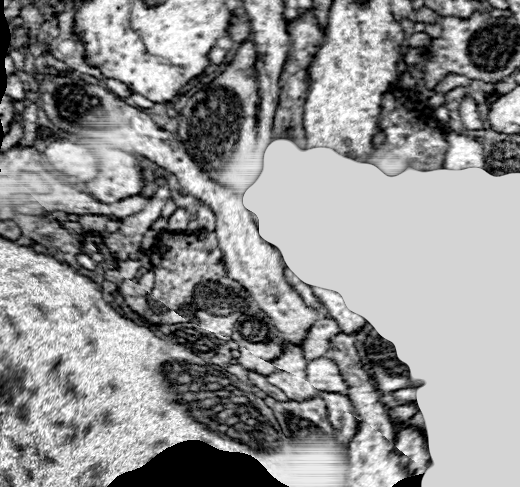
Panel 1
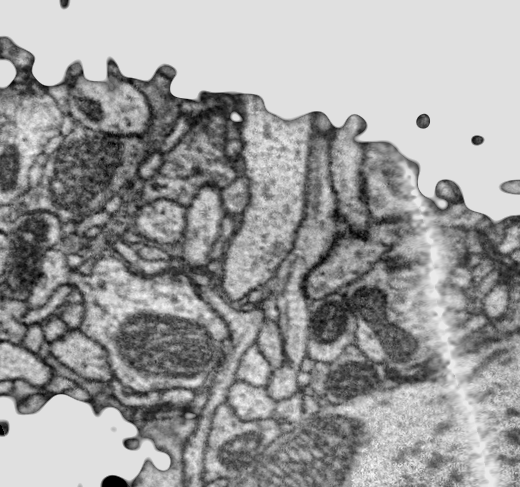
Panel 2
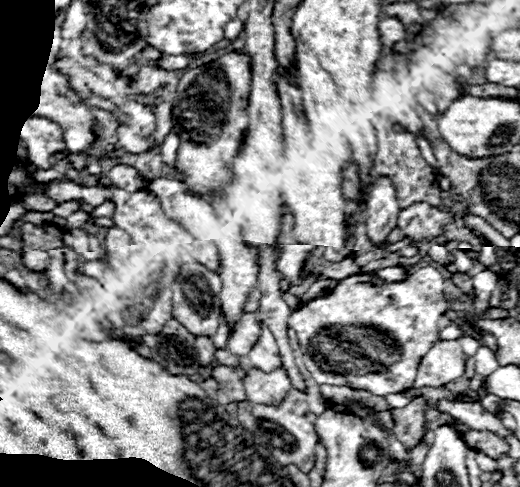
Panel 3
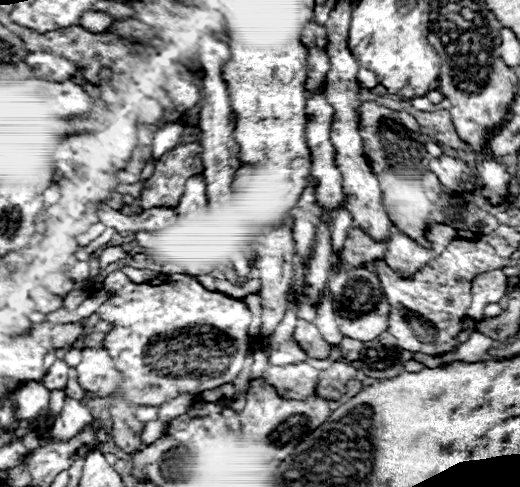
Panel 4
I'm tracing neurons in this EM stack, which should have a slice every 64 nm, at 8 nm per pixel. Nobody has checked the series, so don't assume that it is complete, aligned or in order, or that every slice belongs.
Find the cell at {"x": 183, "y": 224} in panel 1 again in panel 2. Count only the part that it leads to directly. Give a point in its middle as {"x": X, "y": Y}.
{"x": 466, "y": 215}

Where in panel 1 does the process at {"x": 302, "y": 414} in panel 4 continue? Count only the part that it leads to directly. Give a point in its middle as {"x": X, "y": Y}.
{"x": 303, "y": 426}

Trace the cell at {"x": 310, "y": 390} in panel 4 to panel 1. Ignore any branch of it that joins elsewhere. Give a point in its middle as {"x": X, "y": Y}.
{"x": 296, "y": 385}

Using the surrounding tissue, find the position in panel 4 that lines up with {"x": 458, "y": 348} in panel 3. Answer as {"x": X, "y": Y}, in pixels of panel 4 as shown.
{"x": 84, "y": 358}

